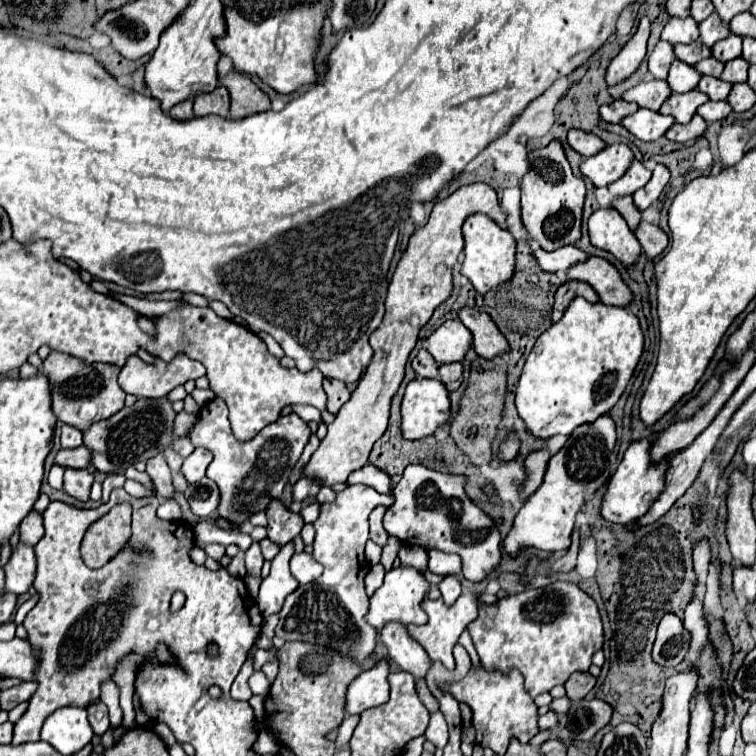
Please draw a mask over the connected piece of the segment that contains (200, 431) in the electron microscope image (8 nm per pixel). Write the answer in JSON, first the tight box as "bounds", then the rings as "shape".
{"bounds":[188,399,310,527],"shape":[[[212,399],[200,411],[200,417],[194,429],[188,433],[188,437],[192,439],[194,445],[204,447],[214,455],[214,461],[210,463],[206,477],[218,485],[220,505],[212,515],[212,519],[220,517],[240,527],[254,513],[266,511],[272,499],[282,499],[282,491],[284,485],[288,483],[292,467],[300,459],[300,453],[310,439],[310,427],[296,413],[290,413],[288,417],[280,417],[278,421],[264,427],[252,441],[240,443],[232,435],[228,409],[224,401]]]}

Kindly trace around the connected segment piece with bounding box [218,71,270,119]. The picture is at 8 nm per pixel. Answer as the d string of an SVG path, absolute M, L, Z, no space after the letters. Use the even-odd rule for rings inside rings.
M228 71L226 75L218 75L220 85L224 85L230 93L230 117L232 119L244 119L254 113L262 113L270 109L270 99L266 97L264 91L260 91L250 77L238 73L238 71Z

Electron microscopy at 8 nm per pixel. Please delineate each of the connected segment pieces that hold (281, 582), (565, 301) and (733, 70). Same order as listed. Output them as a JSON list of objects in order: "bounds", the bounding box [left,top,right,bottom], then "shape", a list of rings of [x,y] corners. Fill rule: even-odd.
[{"bounds":[256,543,298,617],"shape":[[[294,543],[282,547],[282,551],[272,559],[270,575],[260,583],[260,591],[256,597],[256,605],[260,607],[262,617],[274,615],[284,605],[284,599],[296,591],[298,581],[292,577],[288,569],[288,561],[294,555]]]},{"bounds":[550,281,598,323],"shape":[[[568,281],[568,283],[560,285],[558,291],[556,291],[556,299],[554,299],[554,307],[552,307],[552,317],[550,317],[552,323],[556,323],[556,321],[562,317],[564,309],[566,309],[566,307],[570,305],[570,301],[576,299],[576,297],[584,297],[584,299],[588,299],[588,301],[592,301],[592,303],[598,301],[596,291],[592,291],[592,287],[588,287],[588,283]]]},{"bounds":[720,57,748,83],"shape":[[[742,57],[732,59],[730,63],[724,65],[720,79],[728,81],[728,83],[744,83],[748,79],[748,63]]]}]

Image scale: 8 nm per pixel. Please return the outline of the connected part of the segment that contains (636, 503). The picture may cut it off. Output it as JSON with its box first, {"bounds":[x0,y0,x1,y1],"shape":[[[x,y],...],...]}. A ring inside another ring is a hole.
{"bounds":[600,439,668,523],"shape":[[[650,439],[644,441],[636,441],[628,447],[628,451],[624,453],[622,463],[618,465],[618,469],[614,471],[614,475],[608,481],[608,489],[602,497],[602,505],[600,505],[600,515],[610,521],[610,523],[632,523],[636,519],[640,519],[650,505],[656,501],[656,495],[662,493],[664,489],[664,473],[668,469],[668,461],[662,461],[658,465],[650,463]]]}

